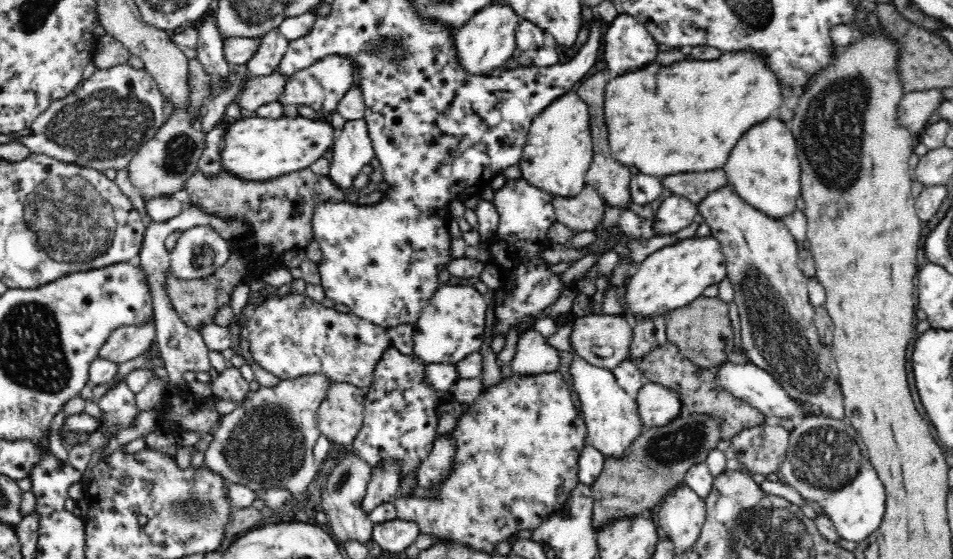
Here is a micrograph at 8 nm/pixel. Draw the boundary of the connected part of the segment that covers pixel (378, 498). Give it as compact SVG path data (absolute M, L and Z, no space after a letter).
M391 461L388 465L385 463L374 469L361 502L365 513L369 515L371 510L379 504L396 499L401 480L400 465L396 461Z

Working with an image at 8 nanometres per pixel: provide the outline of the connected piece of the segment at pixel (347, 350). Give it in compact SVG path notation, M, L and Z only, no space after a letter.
M290 293L264 300L255 308L247 328L249 350L255 362L264 370L280 377L280 380L292 380L306 374L323 374L334 383L346 382L367 389L372 384L374 370L384 350L392 346L388 332L383 327L372 324L354 313L340 313L334 308L324 307L305 293Z

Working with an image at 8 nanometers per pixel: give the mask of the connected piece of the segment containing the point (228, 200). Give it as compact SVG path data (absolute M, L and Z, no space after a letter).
M309 167L261 181L242 179L222 168L212 176L206 176L198 170L186 180L184 187L188 193L186 204L197 206L204 214L225 222L240 220L248 226L244 236L228 241L230 256L214 274L194 280L180 280L173 274L166 278L164 285L172 306L182 322L197 331L202 324L214 323L214 314L218 308L228 306L234 288L244 282L246 274L258 268L262 268L263 273L270 268L284 269L286 252L303 250L314 240L312 216L319 203L344 203L347 198L345 190L336 187L330 177L317 175Z

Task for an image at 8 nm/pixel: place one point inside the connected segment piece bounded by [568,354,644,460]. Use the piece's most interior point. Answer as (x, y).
(610, 414)

